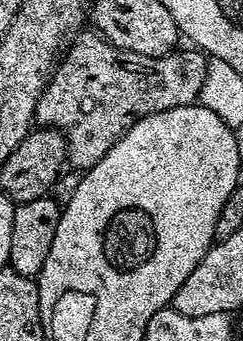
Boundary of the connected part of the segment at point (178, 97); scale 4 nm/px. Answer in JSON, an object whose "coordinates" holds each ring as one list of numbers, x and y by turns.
{"coordinates":[[95,31,81,32,67,46,66,52,59,58,56,68,53,69,52,76,48,79,48,86,44,88,38,99,35,124,56,129,63,135,68,144,67,164,73,170,93,169,98,159,102,159,106,151,114,147,119,137,127,129,134,127,134,123,138,123,138,119,179,105,193,104,199,98,202,83,206,83,209,58,195,47,188,47,185,53,180,52,173,51,165,57,134,55,130,51,114,47]]}

